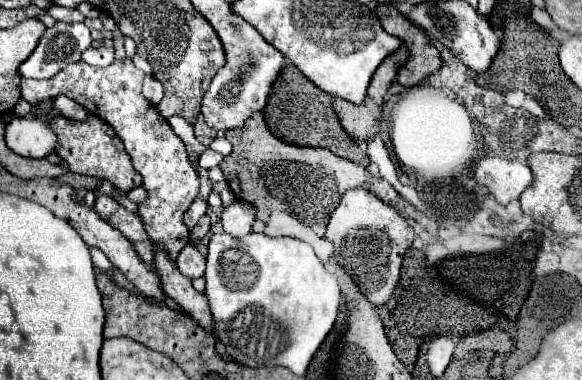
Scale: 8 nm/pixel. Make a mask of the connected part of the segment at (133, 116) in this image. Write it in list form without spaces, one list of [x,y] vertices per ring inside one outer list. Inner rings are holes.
[[[83,60],[65,66],[49,80],[21,78],[21,98],[29,104],[39,104],[55,96],[69,96],[79,102],[87,112],[103,118],[115,130],[125,144],[127,154],[133,160],[135,170],[143,176],[143,188],[147,190],[145,202],[139,206],[141,220],[149,228],[149,238],[159,244],[175,262],[177,254],[189,244],[189,230],[183,224],[183,214],[199,194],[199,176],[187,160],[185,144],[171,130],[167,120],[155,110],[155,106],[141,94],[145,74],[135,68],[133,60],[115,60],[107,68],[95,68]]]

